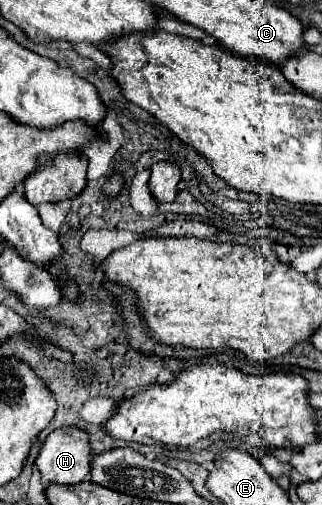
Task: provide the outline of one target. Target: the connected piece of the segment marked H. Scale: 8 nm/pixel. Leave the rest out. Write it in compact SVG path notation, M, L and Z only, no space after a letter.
M71 427L47 435L35 465L41 473L41 485L47 489L47 483L77 485L85 481L89 475L89 461L89 435L79 427Z

